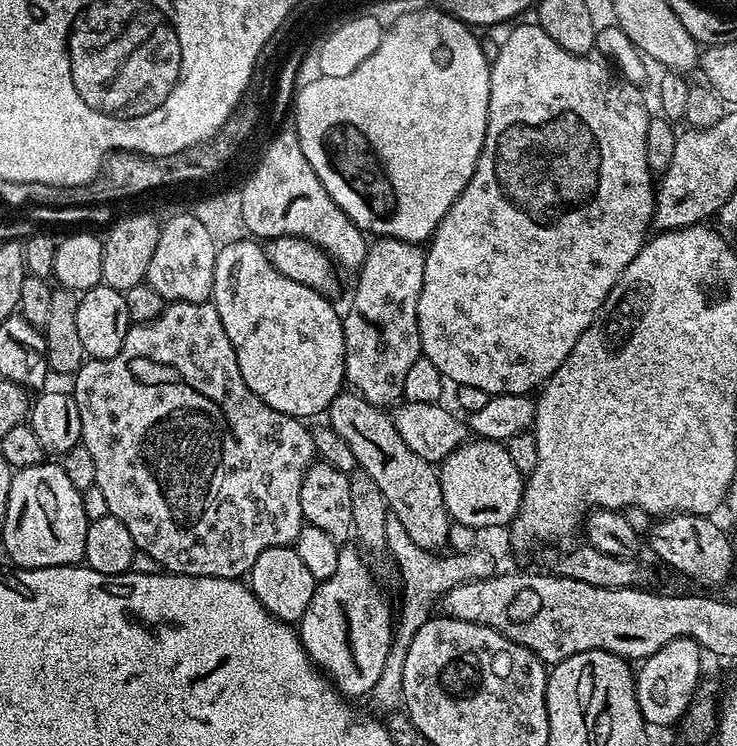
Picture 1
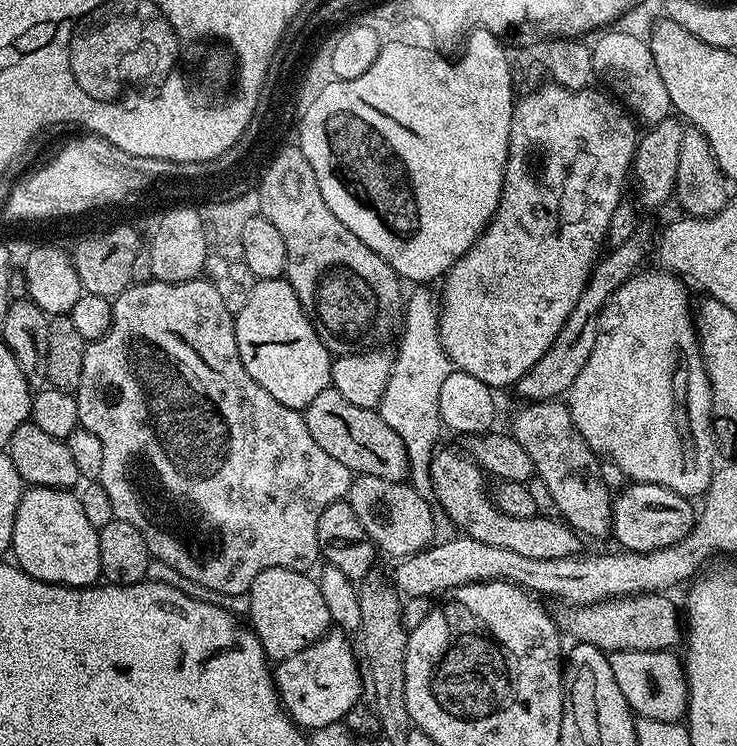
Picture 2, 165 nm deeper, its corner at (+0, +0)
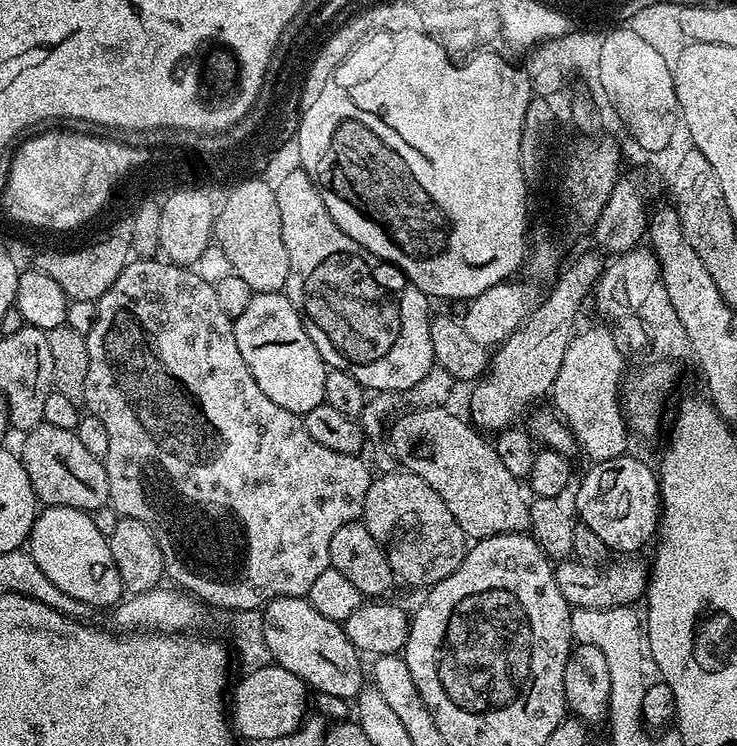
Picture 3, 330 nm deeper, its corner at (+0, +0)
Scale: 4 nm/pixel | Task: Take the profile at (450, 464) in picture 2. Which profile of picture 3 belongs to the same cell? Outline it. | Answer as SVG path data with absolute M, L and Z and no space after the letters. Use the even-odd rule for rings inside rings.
M413 407L412 412L400 412L391 421L388 444L400 463L397 465L424 479L446 502L464 535L473 541L498 534L528 532L529 501L520 500L521 481L506 470L502 458L498 458L495 443L449 408Z

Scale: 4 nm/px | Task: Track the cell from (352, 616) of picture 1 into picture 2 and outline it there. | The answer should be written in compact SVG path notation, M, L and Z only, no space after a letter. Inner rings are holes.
M329 630L322 639L306 646L306 650L298 650L298 654L275 665L274 679L280 705L302 730L341 723L344 715L360 700L362 668L356 665L357 649L355 652L347 639L351 640L343 631Z

